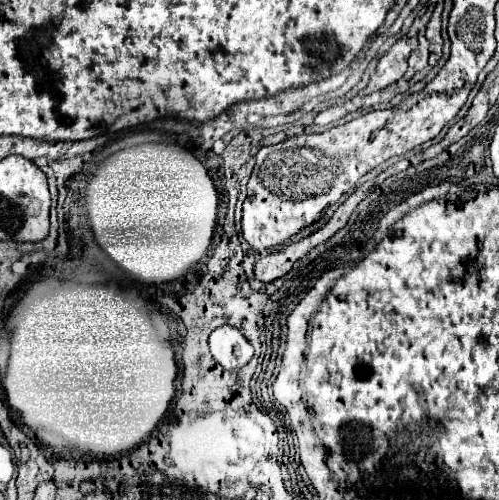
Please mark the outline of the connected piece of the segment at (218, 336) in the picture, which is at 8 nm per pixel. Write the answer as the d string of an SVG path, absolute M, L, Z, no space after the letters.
M224 325L212 331L210 353L216 359L216 363L220 363L228 371L234 371L234 369L244 367L252 359L254 349L246 341L240 329Z

